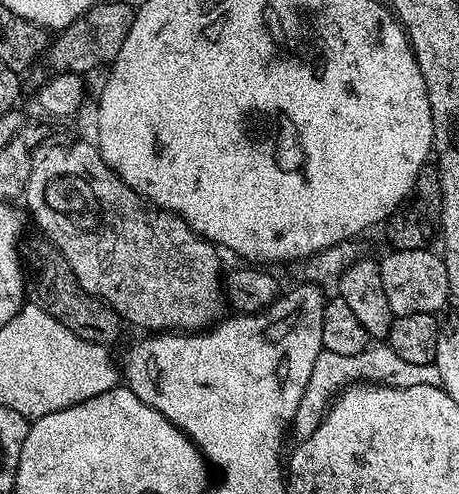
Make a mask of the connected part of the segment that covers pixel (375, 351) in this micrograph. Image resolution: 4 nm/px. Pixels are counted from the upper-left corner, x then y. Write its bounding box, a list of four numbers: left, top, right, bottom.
[293,343,441,439]

